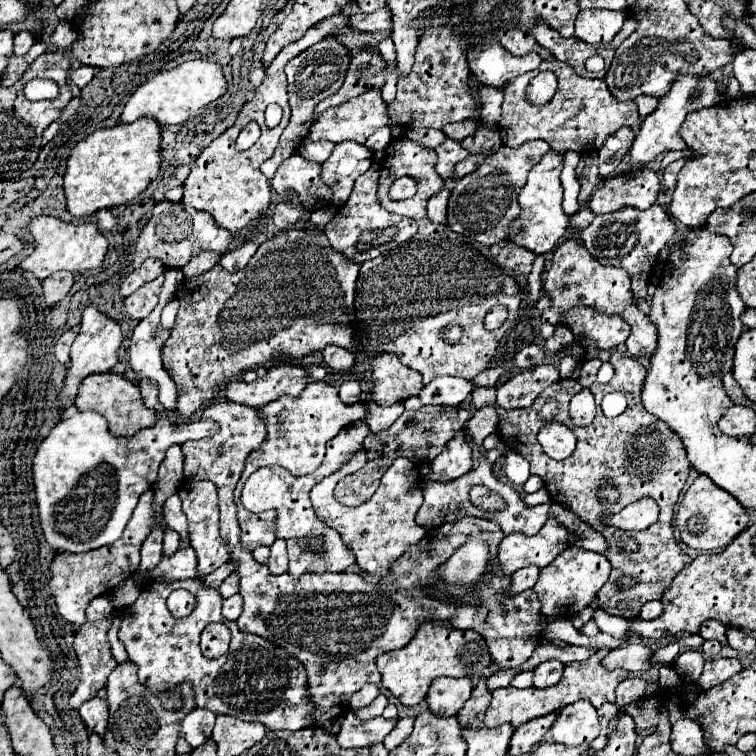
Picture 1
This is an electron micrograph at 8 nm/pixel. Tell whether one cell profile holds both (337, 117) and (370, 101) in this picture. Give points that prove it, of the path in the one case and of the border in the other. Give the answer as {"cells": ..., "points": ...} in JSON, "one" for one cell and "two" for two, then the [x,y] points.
{"cells":"one","points":[[354,110]]}

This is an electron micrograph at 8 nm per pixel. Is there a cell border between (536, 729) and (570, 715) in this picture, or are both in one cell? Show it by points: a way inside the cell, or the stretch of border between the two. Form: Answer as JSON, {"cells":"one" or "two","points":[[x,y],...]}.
{"cells":"two","points":[[547,738],[548,731],[550,730],[551,726],[553,726],[553,724],[555,723],[555,720],[558,716],[558,712]]}

